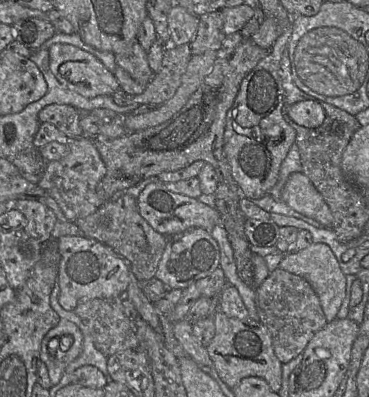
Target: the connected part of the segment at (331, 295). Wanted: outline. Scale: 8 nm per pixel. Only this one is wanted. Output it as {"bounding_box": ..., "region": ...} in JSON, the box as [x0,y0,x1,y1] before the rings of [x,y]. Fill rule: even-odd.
{"bounding_box":[279,243,346,322],"region":[[[312,243],[298,252],[286,253],[279,263],[279,268],[301,276],[312,286],[318,295],[327,322],[337,318],[337,313],[346,294],[346,276],[327,244]]]}

